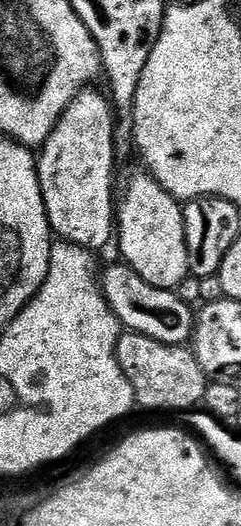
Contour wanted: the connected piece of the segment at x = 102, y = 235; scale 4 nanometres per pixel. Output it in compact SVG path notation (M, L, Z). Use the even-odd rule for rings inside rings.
M87 89L64 109L56 129L37 156L38 180L50 230L59 240L95 249L116 235L114 125L116 116L105 94ZM42 154L42 155L41 155Z

